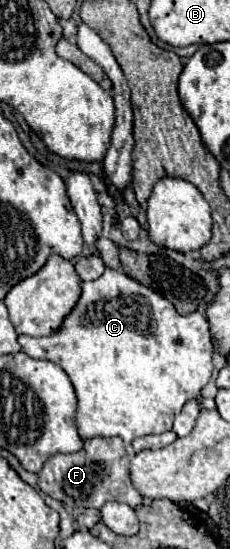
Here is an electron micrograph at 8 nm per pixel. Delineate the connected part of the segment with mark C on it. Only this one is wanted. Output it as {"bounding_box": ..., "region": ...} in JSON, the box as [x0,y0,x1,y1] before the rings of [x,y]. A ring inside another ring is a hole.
{"bounding_box":[18,269,214,441],"region":[[[106,269],[96,281],[82,283],[82,297],[58,333],[38,339],[22,335],[18,341],[26,355],[54,361],[70,377],[78,395],[76,423],[82,439],[122,437],[124,441],[132,441],[136,437],[170,431],[186,399],[200,395],[200,389],[210,381],[214,369],[214,347],[206,317],[198,311],[186,317],[180,315],[174,305],[156,291],[142,287],[138,281],[114,269]]]}

